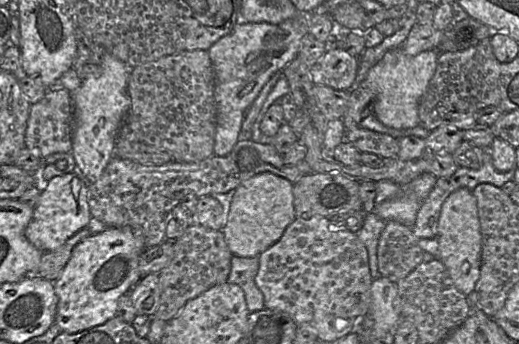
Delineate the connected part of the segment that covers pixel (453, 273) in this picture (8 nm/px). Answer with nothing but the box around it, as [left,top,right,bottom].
[436,188,482,295]

